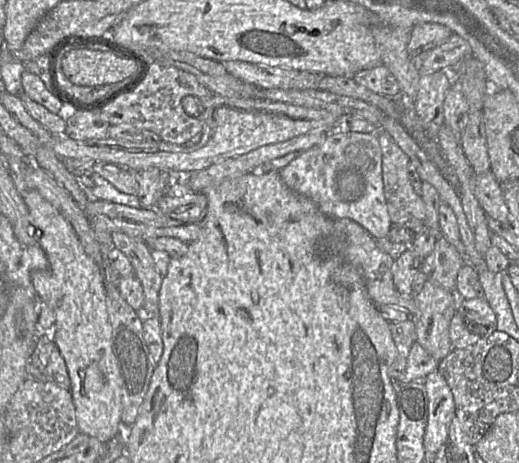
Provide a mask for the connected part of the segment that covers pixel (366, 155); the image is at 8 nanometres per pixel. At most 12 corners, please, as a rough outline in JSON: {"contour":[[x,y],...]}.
{"contour":[[338,127],[279,175],[375,240],[392,221],[377,135]]}

